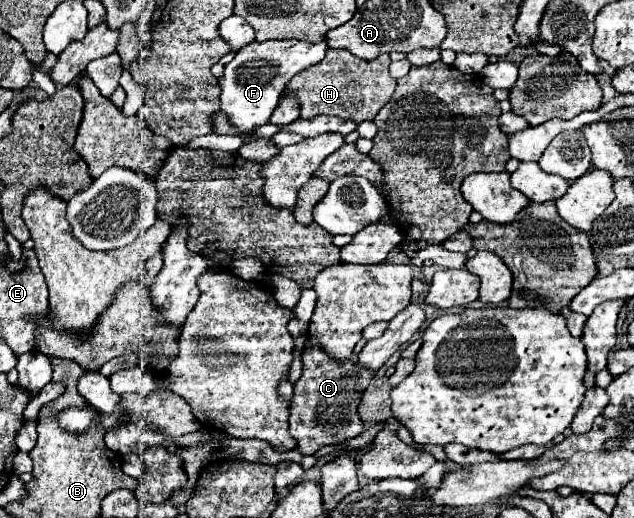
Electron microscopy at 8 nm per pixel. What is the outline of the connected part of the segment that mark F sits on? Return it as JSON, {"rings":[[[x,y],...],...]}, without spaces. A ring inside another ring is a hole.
{"rings":[[[264,41],[250,43],[236,51],[234,59],[224,67],[220,83],[220,111],[228,117],[238,133],[252,133],[256,127],[266,125],[274,107],[280,101],[284,85],[300,71],[320,63],[326,55],[326,41]]]}

